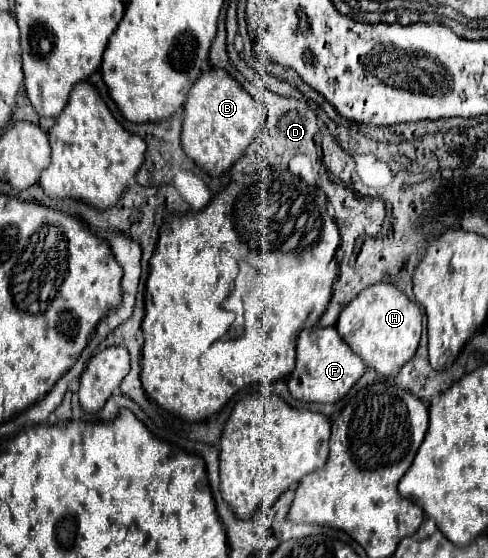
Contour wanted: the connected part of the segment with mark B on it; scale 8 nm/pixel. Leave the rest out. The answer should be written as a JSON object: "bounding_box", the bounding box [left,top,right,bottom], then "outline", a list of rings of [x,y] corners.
{"bounding_box":[182,69,264,177],"outline":[[[210,69],[196,79],[184,103],[182,147],[184,153],[194,159],[198,167],[202,167],[212,177],[218,177],[244,155],[264,123],[264,105],[256,103],[254,97],[244,91],[242,85],[228,73],[220,69]]]}

